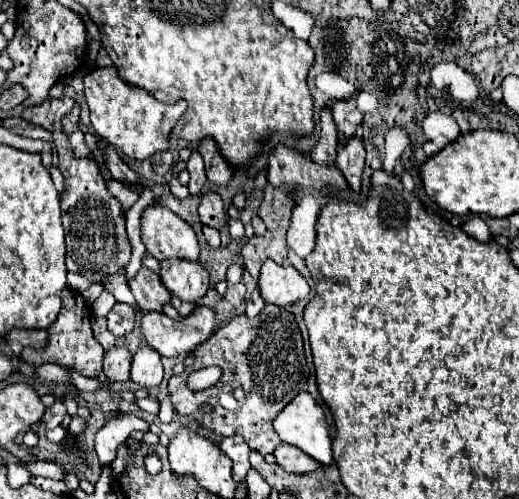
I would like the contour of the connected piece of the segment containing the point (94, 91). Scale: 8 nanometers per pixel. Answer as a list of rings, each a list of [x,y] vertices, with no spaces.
[[[114,66],[96,68],[84,76],[84,96],[90,106],[90,122],[96,136],[104,138],[108,144],[120,148],[120,152],[134,160],[150,158],[156,152],[168,150],[168,136],[180,116],[186,112],[186,102],[180,100],[172,106],[162,106],[146,90],[134,88],[120,80]]]

